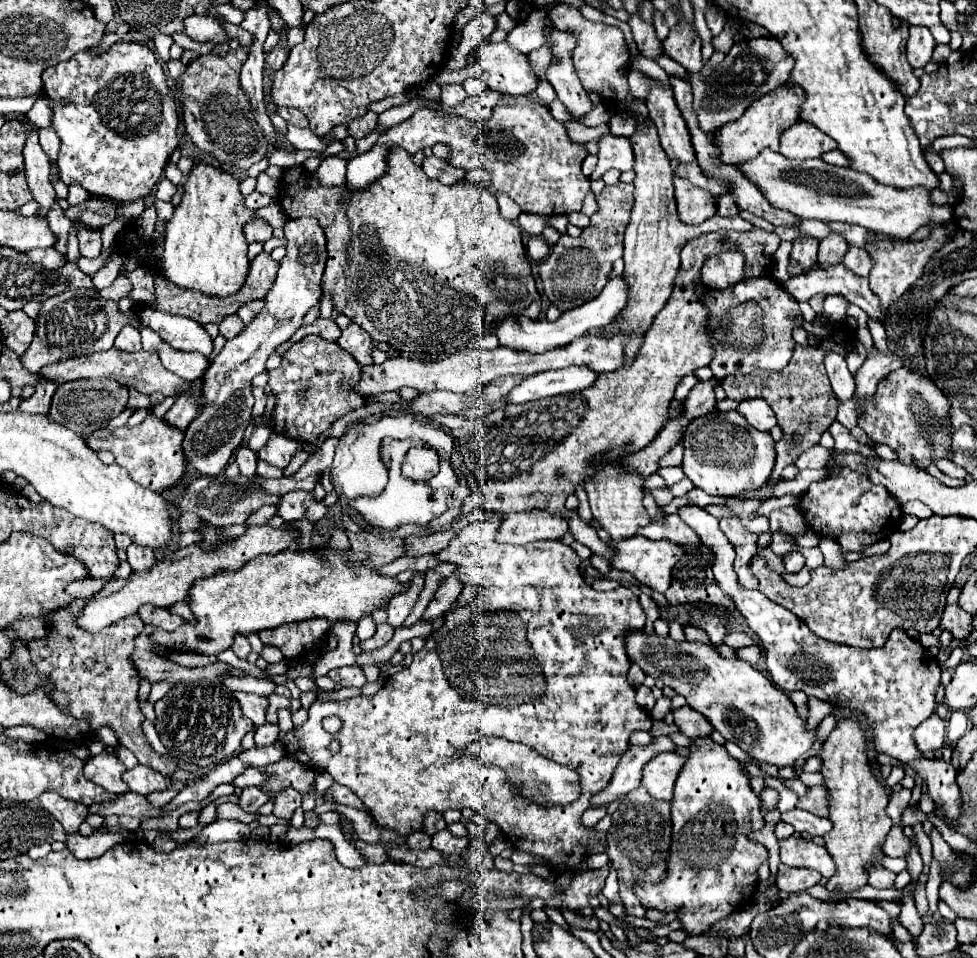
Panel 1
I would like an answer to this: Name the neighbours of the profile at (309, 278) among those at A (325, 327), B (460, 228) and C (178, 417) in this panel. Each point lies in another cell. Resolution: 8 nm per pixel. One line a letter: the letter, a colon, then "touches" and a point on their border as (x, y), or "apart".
A: touches (289, 339)
B: touches (325, 244)
C: touches (190, 422)

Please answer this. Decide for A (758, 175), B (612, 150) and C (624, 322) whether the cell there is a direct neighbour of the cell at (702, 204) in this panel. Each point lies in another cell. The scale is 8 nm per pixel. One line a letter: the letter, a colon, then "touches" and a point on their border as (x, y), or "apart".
A: apart
B: apart
C: touches (677, 209)

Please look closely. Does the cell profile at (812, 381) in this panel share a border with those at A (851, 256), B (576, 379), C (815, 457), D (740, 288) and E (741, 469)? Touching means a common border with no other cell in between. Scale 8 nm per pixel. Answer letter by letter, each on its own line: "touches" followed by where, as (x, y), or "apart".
A: apart
B: apart
C: touches (804, 452)
D: touches (773, 372)
E: touches (773, 463)

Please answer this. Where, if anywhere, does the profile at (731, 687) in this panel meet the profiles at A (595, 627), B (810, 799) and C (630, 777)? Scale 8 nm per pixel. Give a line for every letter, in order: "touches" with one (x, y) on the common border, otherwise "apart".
A: touches (624, 642)
B: apart
C: apart

